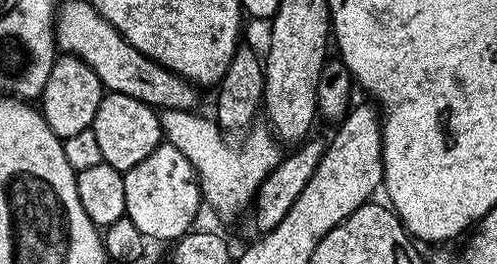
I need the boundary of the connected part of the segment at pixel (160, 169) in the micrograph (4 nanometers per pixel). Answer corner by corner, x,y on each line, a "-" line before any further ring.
168,143
158,145
148,159
140,159
140,163
122,174
122,178
126,216
136,223
136,227
140,227
142,234
151,242
173,243
195,228
194,220
204,209
202,188
198,186
198,176
192,163
188,163
176,147

